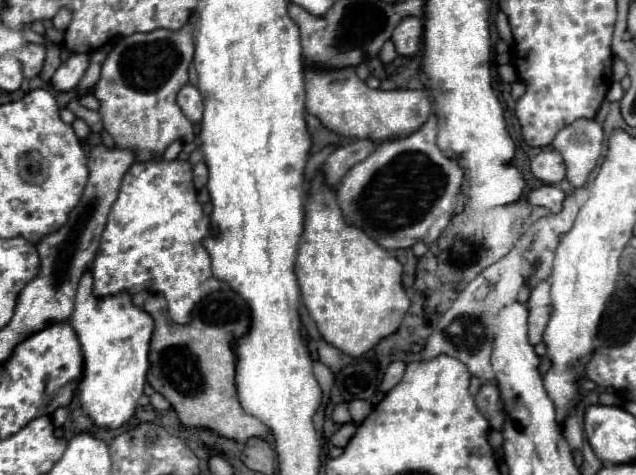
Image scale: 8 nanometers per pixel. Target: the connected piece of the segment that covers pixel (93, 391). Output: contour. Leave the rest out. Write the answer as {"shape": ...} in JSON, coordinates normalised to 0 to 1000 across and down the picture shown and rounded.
{"shape":[[[137,568],[121,602],[118,648],[108,669],[108,682],[115,686],[115,695],[127,720],[127,741],[131,741],[131,758],[134,758],[134,783],[124,804],[124,842],[127,842],[131,867],[140,872],[143,884],[159,901],[193,897],[209,876],[215,842],[225,829],[225,813],[228,813],[236,771],[231,741],[234,741],[237,699],[241,699],[241,669],[225,648],[212,648],[203,615],[184,615],[184,619],[162,623],[162,627],[149,623],[146,619],[146,577]]]}

